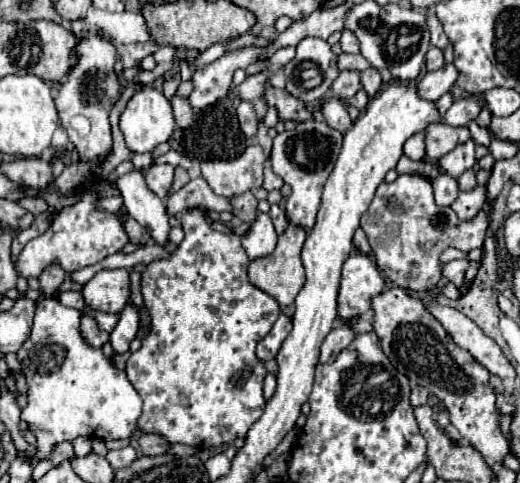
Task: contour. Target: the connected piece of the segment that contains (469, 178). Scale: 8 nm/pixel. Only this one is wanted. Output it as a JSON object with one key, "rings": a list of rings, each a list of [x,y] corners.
{"rings":[[[473,169],[465,171],[463,175],[459,175],[459,177],[457,177],[457,183],[459,183],[459,189],[461,189],[461,191],[473,189],[473,187],[477,185],[477,183],[475,183],[475,171],[473,171]]]}

